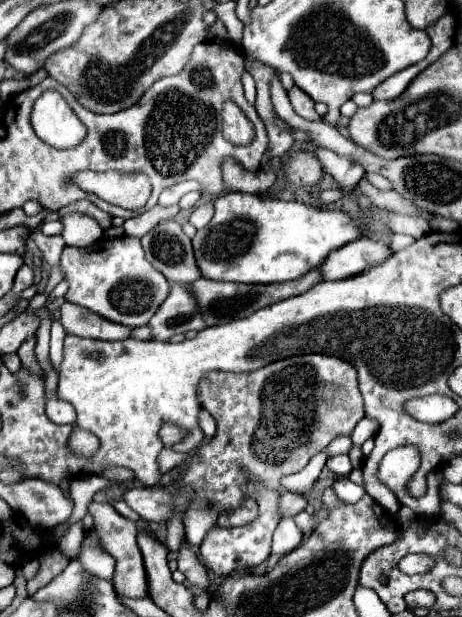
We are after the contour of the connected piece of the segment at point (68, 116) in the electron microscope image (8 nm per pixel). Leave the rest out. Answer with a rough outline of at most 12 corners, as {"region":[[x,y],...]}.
{"region":[[56,91],[34,103],[32,127],[56,149],[76,147],[86,127]]}

